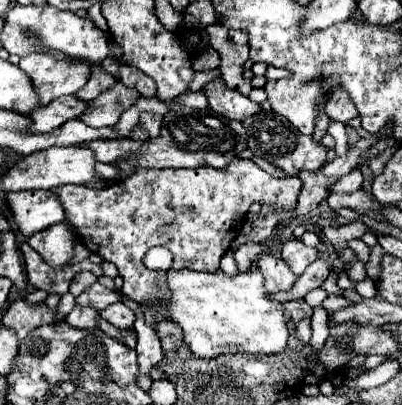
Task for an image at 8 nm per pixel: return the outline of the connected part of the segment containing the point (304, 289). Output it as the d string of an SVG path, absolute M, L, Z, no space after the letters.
M316 259L312 265L308 265L308 269L296 279L296 283L294 283L288 291L284 291L284 293L274 293L274 295L270 295L270 299L272 299L272 301L278 301L278 303L280 303L280 301L286 303L286 301L302 299L308 291L320 287L320 285L326 281L328 275L330 275L328 263L326 263L324 259Z

